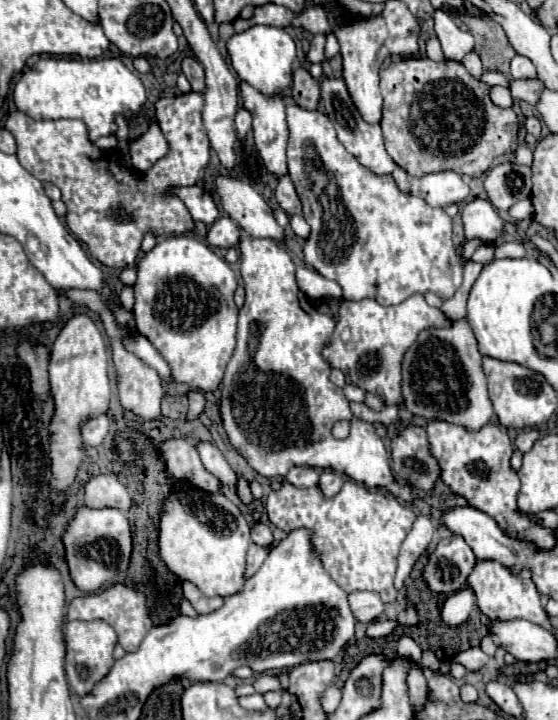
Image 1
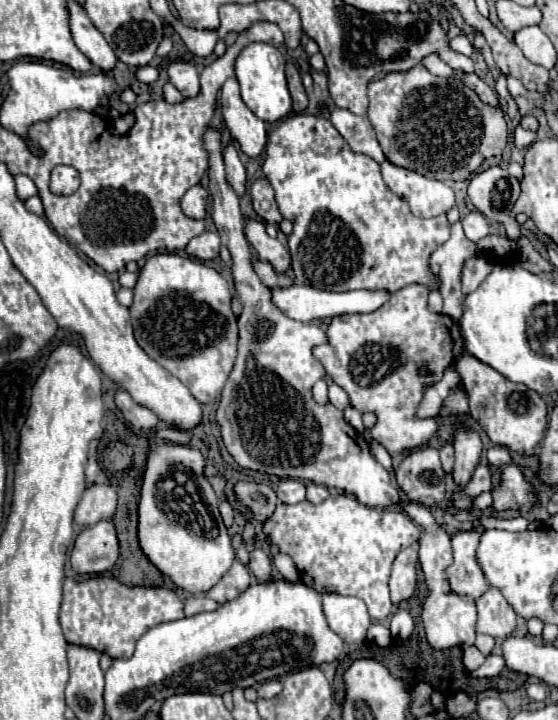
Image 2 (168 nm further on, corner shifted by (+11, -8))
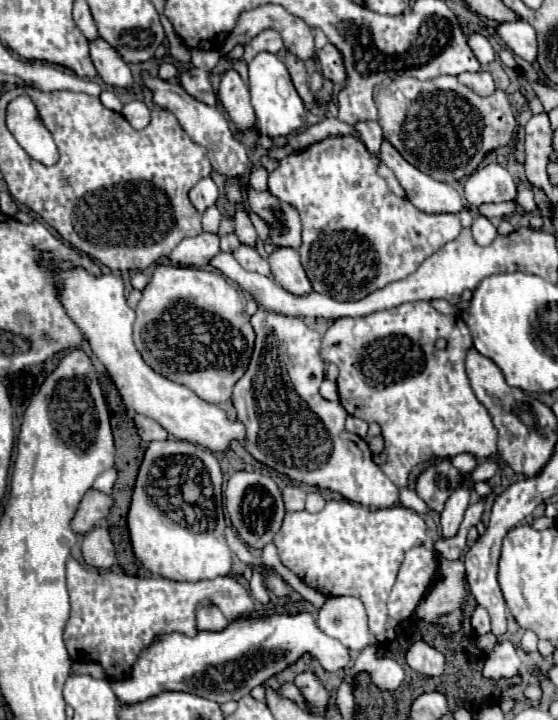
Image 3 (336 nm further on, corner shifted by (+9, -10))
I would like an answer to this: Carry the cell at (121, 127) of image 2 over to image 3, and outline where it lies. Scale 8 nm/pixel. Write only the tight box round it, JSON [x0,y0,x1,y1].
[122,100,150,130]

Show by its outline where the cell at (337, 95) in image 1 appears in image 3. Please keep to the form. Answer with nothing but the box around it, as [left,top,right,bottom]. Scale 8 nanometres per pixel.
[354,122,382,152]

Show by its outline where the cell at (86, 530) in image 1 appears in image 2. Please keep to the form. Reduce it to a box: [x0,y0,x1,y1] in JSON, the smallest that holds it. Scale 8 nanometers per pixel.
[70,520,118,576]

